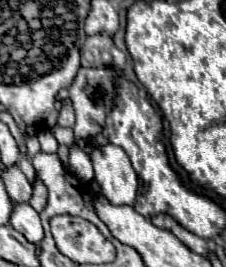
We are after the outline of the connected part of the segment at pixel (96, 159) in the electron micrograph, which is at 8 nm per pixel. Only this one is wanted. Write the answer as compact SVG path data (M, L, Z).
M102 146L92 150L94 182L112 204L134 206L138 194L138 176L130 158L120 146Z

